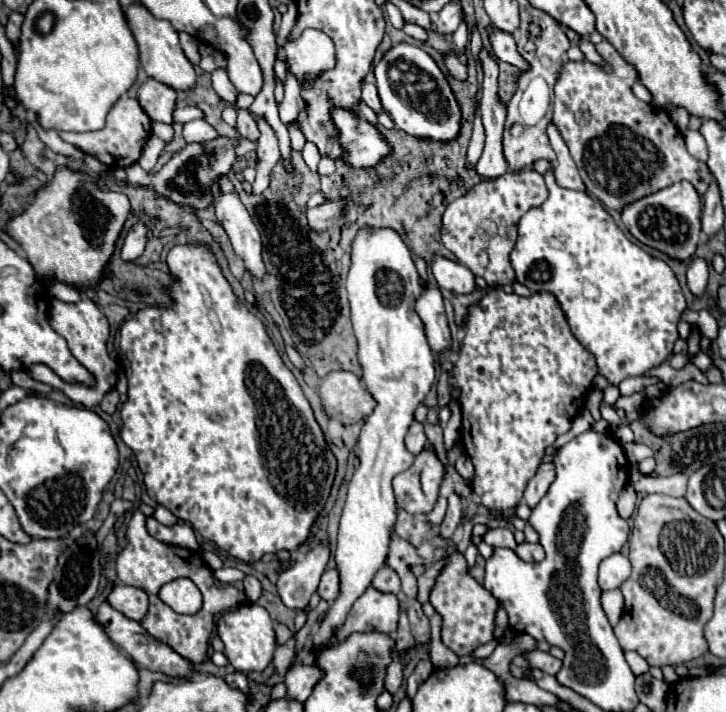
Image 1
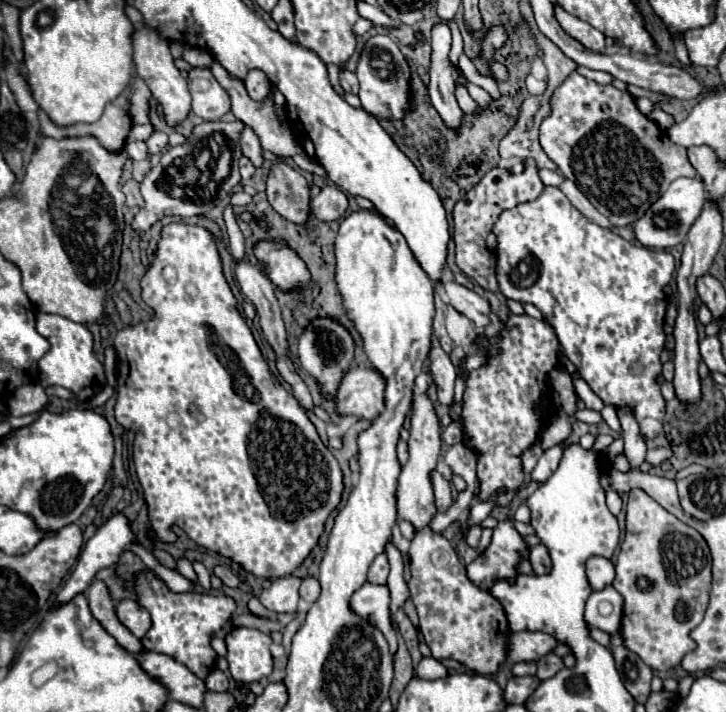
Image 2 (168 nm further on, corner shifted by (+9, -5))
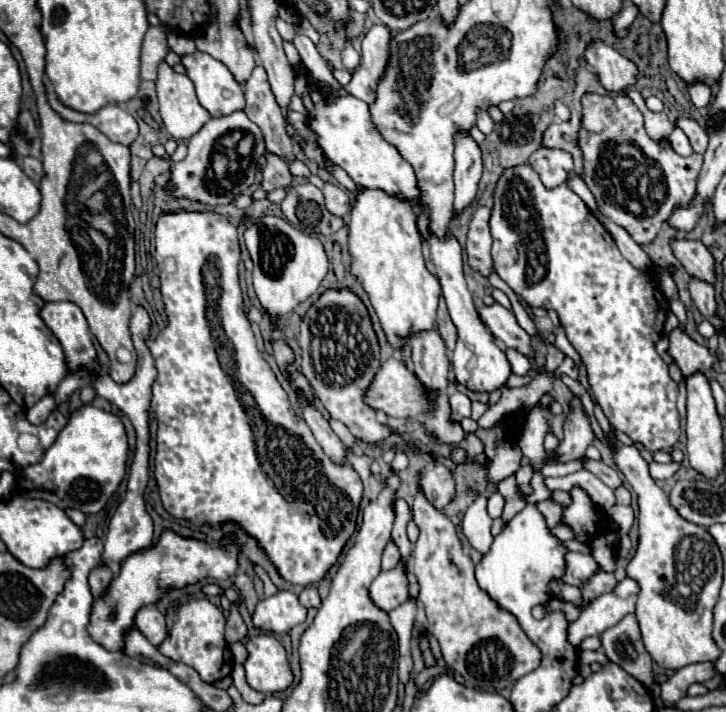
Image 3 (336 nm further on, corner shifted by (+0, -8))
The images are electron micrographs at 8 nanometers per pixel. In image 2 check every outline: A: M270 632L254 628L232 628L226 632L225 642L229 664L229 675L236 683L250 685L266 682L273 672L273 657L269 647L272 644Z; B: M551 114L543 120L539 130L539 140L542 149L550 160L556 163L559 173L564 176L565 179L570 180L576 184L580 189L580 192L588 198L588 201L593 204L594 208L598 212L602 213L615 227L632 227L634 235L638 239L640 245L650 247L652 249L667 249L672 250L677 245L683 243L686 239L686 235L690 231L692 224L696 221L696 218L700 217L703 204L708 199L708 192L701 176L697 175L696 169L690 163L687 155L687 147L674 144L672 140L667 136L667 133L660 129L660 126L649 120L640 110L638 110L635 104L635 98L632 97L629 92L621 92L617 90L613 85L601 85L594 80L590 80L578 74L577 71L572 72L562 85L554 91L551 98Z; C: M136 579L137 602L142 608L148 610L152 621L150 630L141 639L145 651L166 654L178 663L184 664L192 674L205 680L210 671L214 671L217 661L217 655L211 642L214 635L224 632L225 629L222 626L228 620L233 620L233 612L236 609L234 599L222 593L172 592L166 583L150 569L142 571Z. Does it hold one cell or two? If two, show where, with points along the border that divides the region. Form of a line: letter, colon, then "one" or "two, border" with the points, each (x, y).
A: one
B: two, border (696, 175), (678, 177), (632, 226)
C: one

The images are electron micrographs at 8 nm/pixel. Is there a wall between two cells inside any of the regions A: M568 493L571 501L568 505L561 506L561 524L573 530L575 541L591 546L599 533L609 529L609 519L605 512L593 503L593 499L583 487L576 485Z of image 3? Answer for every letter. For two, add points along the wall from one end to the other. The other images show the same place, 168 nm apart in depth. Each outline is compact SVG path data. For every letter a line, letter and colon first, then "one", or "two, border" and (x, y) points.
A: one

